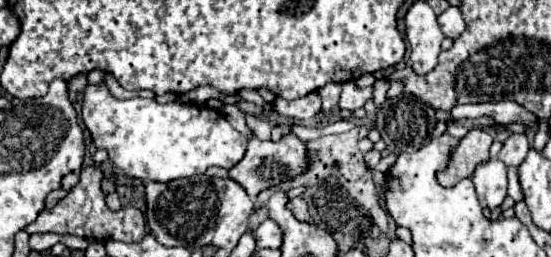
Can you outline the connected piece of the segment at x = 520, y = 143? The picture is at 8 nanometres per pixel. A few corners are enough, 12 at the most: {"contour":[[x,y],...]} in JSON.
{"contour":[[514,134],[504,142],[498,158],[518,168],[530,146],[526,134]]}

